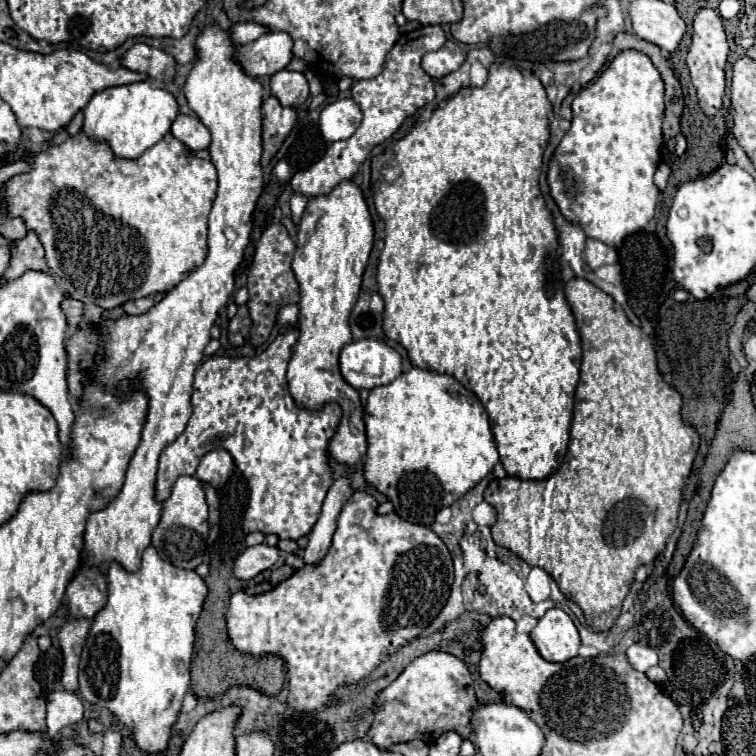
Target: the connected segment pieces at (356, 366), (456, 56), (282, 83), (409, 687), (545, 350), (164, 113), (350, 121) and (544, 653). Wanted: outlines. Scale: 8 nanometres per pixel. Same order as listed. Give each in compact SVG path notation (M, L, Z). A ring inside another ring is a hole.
M356 340L342 348L340 372L352 388L372 390L400 376L400 354L378 340Z
M448 40L440 50L436 52L428 52L422 58L422 68L432 76L432 78L442 78L454 70L458 70L466 60L466 54L462 52L462 48L454 42Z
M280 70L270 80L270 90L282 106L300 106L308 98L308 82L300 72Z
M428 652L410 662L390 686L378 692L368 738L382 750L416 738L432 744L450 730L468 738L472 732L470 718L476 708L478 700L474 694L474 680L466 664L448 652Z
M492 64L488 68L488 82L482 88L462 88L456 96L452 96L446 106L432 112L432 116L416 126L410 134L400 138L394 144L394 160L402 168L402 176L394 184L382 182L374 192L374 206L380 218L384 218L384 250L378 262L378 294L384 298L384 334L390 340L400 342L412 364L420 370L432 370L438 374L448 374L456 378L466 390L478 396L490 416L490 430L494 434L494 442L500 454L500 462L508 476L516 476L520 480L544 480L552 476L566 454L570 440L570 424L572 424L572 404L574 390L580 374L580 334L576 330L576 322L568 302L564 298L564 282L560 278L560 254L558 254L558 236L552 224L552 216L544 204L540 194L538 176L542 164L542 152L550 138L548 116L552 112L552 104L546 98L546 90L542 82L530 74L524 76L518 68L506 68L502 64ZM528 348L530 358L522 358L520 350Z
M136 82L128 86L106 88L94 94L84 108L82 130L90 140L106 144L116 158L134 160L168 134L176 116L178 102L170 92L166 92L164 88L152 88L150 82Z
M352 98L328 104L320 114L320 132L328 142L346 140L362 122L362 110Z
M550 608L542 618L538 618L530 638L540 656L548 662L566 662L574 658L580 648L578 630L572 618L560 608Z

